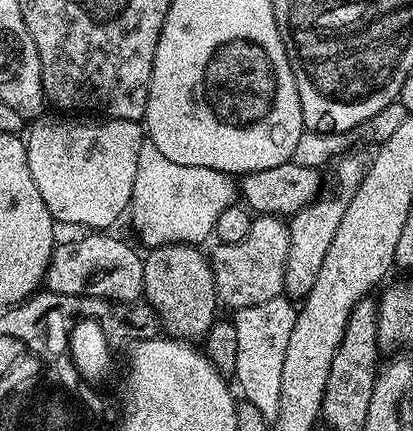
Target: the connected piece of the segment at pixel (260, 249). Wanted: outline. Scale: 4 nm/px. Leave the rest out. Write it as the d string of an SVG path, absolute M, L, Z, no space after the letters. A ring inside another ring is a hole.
M255 215L251 221L249 233L236 243L216 242L215 248L209 251L215 294L220 304L228 303L231 309L255 307L262 303L276 302L284 294L285 257L289 255L288 224L278 215Z

